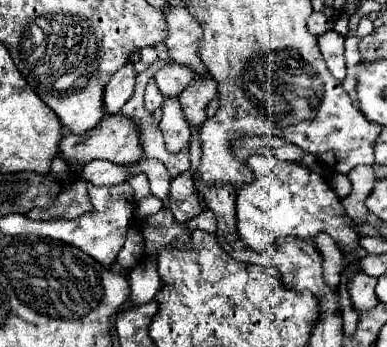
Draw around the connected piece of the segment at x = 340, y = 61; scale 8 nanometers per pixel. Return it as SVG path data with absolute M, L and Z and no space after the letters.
M334 30L322 34L318 38L320 52L324 54L324 60L328 64L328 70L334 78L344 80L346 78L346 60L344 60L344 36L338 36Z

